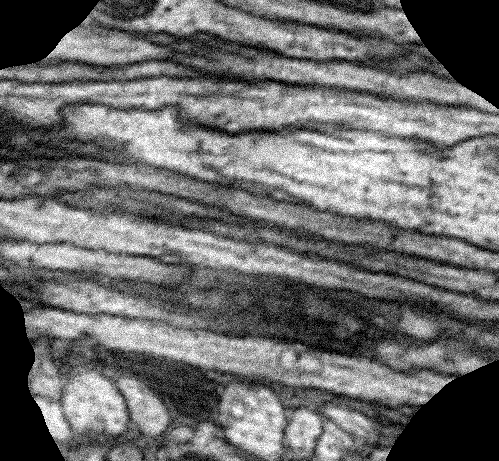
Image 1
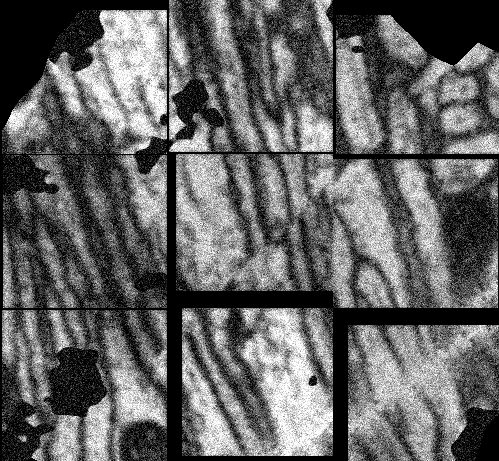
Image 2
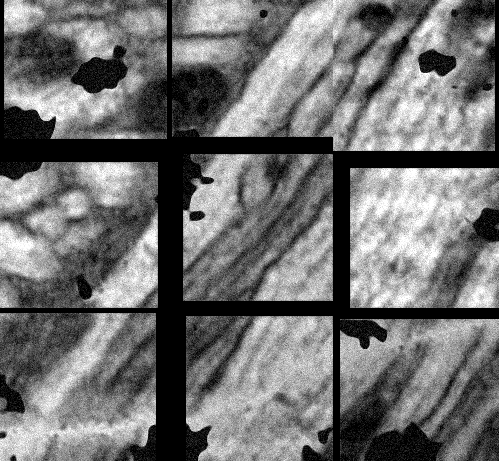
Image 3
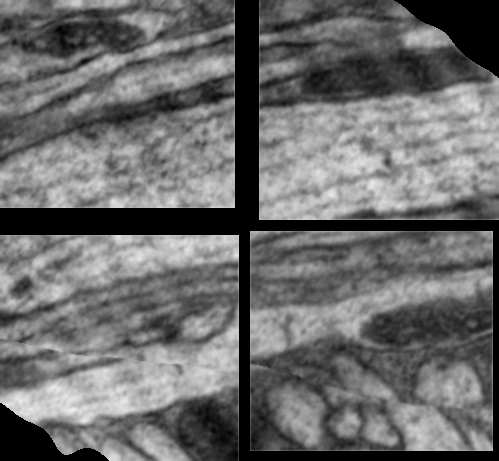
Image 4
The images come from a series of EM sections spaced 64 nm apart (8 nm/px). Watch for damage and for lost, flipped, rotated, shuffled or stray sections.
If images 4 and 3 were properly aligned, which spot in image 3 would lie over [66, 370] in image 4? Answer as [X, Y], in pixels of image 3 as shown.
[334, 58]

